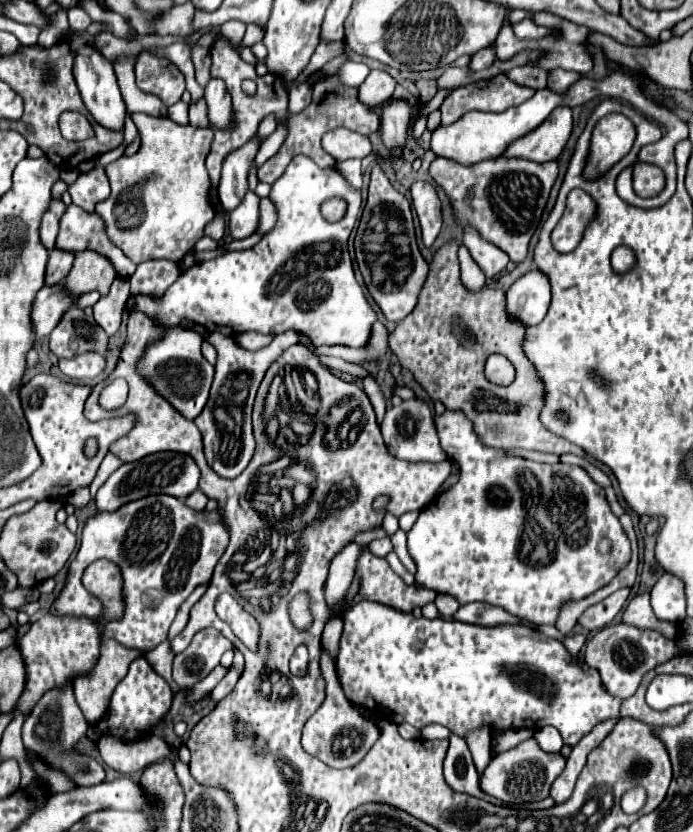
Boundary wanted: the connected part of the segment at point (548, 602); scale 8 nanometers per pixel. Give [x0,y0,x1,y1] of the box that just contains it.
[407,412,631,624]

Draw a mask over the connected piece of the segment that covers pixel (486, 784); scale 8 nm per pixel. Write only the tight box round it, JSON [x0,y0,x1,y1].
[479,738,565,804]

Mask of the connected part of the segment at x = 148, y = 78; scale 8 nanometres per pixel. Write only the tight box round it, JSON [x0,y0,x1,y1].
[135,52,185,106]

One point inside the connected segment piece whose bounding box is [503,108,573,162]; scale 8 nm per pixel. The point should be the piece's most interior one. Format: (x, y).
(545, 143)

